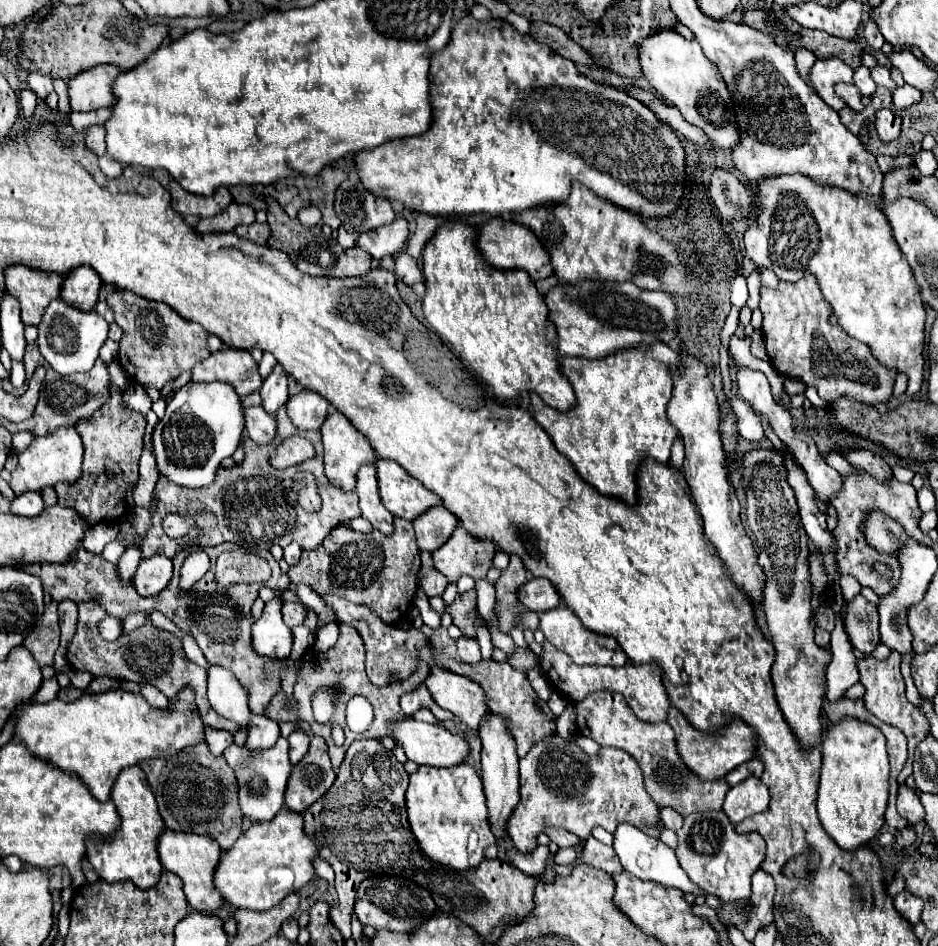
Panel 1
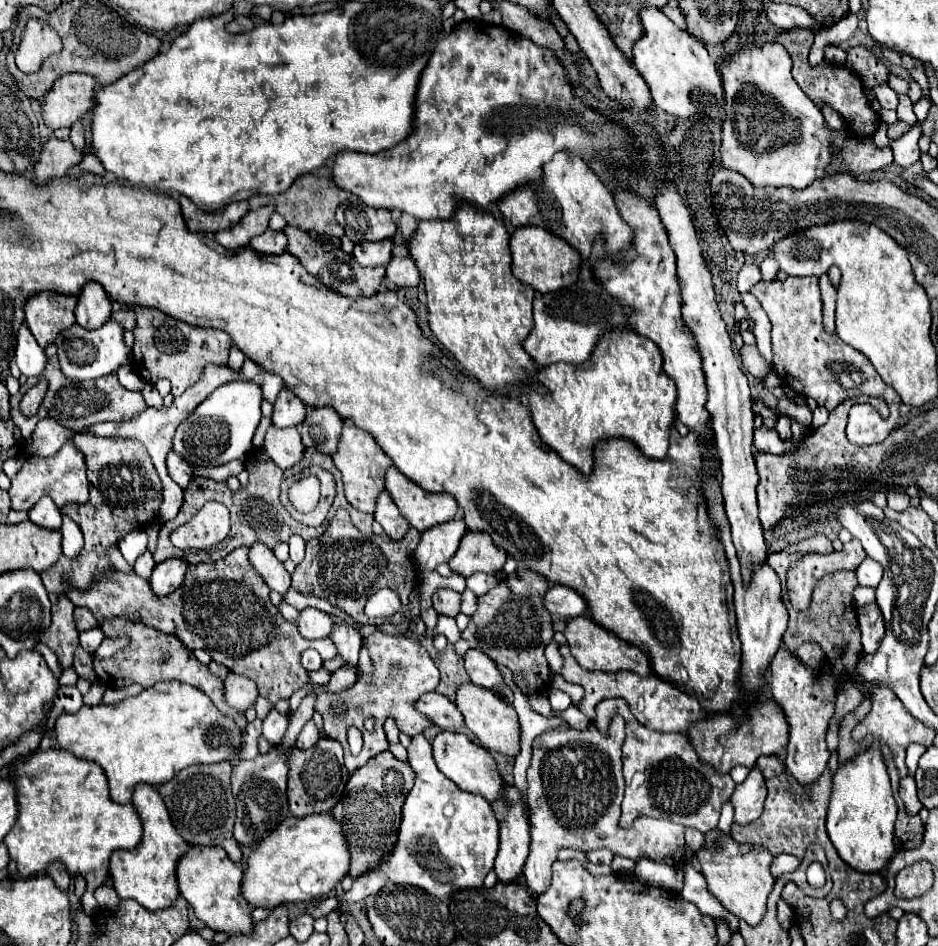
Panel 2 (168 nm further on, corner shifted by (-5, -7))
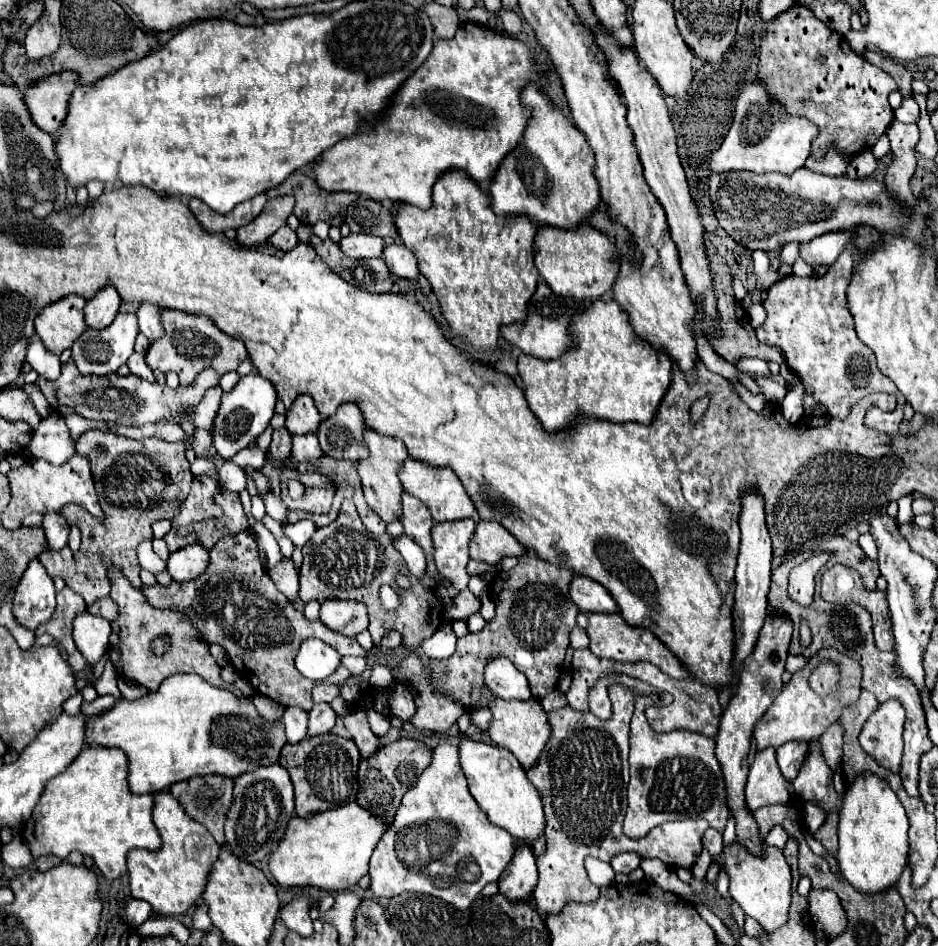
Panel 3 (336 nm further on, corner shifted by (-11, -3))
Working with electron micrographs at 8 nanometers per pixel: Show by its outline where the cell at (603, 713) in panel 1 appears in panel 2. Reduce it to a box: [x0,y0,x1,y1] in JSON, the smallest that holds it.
[594,699,736,831]

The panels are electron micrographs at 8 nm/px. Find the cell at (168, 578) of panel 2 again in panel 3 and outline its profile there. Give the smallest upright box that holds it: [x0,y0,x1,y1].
[168,543,210,581]

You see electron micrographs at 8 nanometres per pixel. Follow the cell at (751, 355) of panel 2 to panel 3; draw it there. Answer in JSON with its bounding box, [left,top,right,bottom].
[710,295,782,363]

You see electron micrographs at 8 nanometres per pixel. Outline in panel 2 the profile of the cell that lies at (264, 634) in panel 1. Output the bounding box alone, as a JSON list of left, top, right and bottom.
[250,543,290,595]

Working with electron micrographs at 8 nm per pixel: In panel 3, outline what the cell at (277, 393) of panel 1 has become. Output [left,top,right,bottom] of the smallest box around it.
[286,395,322,435]

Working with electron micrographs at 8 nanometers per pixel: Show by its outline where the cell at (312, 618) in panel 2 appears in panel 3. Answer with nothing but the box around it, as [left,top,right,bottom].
[320,601,368,637]

